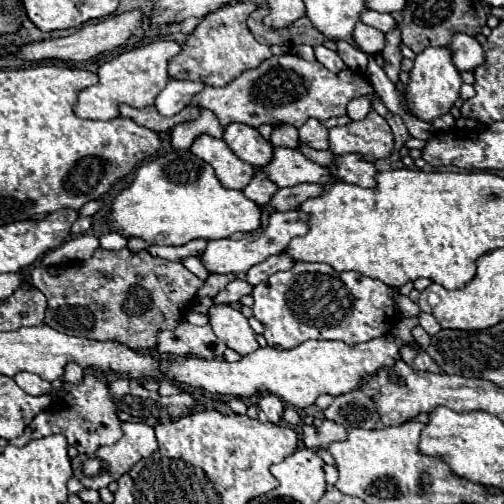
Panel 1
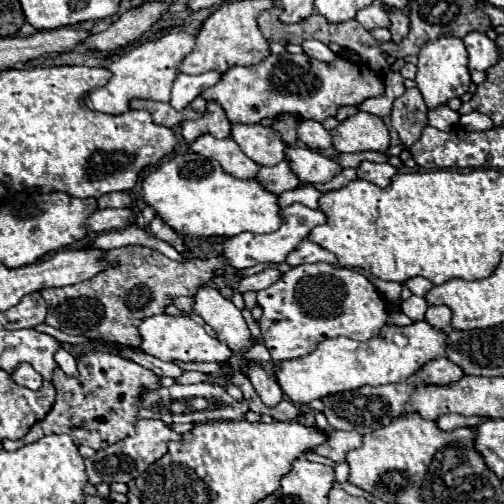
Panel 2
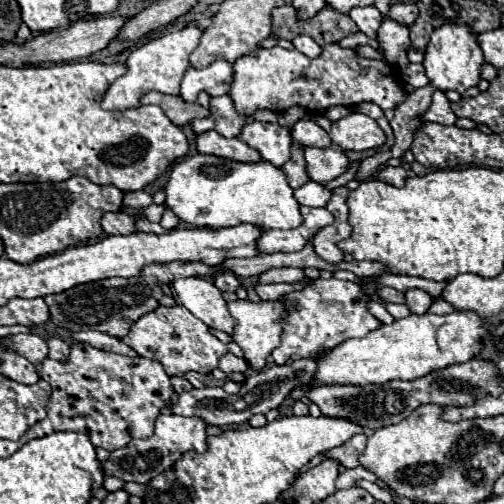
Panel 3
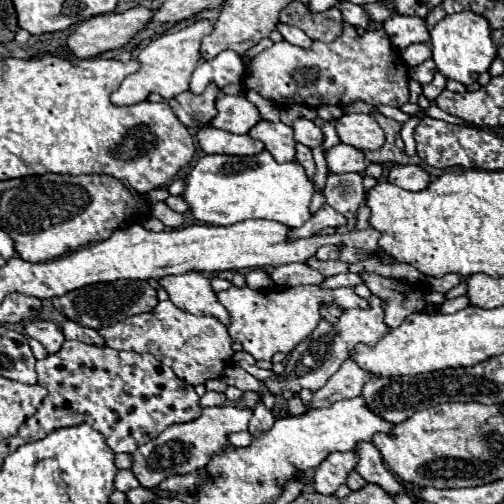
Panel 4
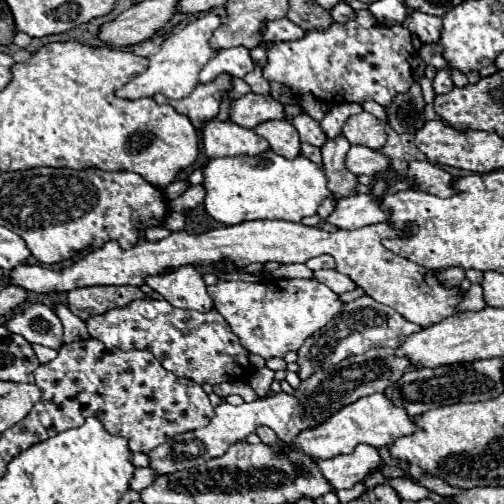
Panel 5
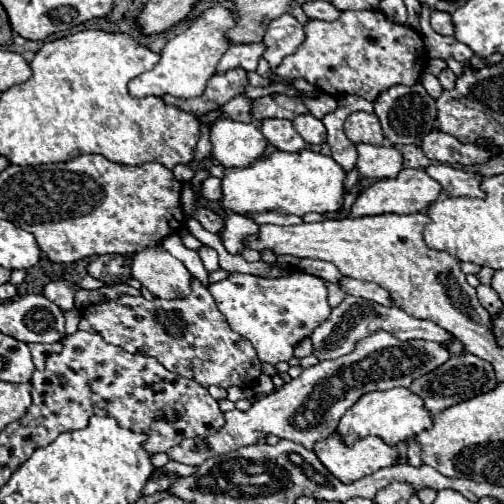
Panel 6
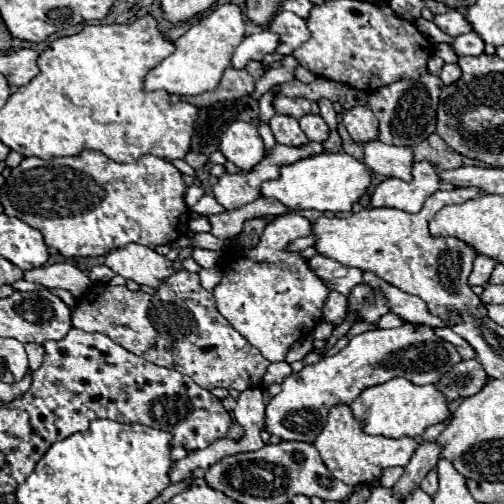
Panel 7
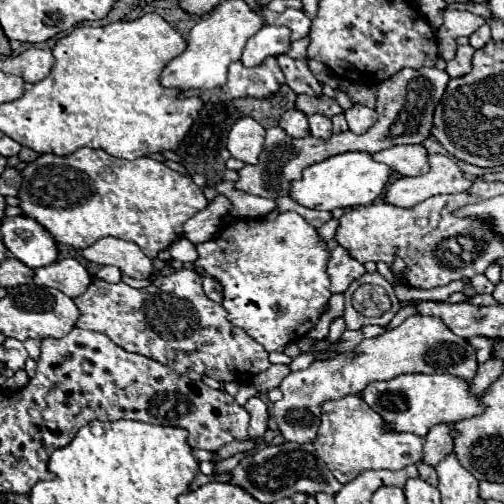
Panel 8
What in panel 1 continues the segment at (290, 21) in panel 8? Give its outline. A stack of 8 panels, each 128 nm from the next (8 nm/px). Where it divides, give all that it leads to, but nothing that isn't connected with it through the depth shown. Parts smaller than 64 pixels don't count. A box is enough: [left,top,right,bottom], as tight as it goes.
[314,46,346,72]

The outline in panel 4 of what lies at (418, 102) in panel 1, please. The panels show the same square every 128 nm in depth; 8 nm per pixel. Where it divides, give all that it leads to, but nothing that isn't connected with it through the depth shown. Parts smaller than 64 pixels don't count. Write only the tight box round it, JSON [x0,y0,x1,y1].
[430,12,496,86]

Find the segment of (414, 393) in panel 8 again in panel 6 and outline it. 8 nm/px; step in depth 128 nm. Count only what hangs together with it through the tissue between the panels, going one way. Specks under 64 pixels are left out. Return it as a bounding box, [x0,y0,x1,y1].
[336,388,432,446]

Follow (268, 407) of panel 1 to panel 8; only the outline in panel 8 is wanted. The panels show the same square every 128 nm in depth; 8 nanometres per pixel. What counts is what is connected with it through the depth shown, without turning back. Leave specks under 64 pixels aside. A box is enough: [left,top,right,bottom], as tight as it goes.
[196,212,330,352]

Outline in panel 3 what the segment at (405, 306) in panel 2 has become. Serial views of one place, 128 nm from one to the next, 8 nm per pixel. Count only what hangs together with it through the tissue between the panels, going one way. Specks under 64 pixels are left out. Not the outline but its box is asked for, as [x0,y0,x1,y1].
[406,290,432,314]

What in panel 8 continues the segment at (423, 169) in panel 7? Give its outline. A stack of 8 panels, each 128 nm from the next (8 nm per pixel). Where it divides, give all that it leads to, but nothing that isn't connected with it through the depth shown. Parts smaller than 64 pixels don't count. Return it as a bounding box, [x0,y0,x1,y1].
[384,156,472,208]

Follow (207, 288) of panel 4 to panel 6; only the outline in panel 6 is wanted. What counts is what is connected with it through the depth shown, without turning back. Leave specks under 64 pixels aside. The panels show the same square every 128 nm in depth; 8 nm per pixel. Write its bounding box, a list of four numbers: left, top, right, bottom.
[130,246,192,300]

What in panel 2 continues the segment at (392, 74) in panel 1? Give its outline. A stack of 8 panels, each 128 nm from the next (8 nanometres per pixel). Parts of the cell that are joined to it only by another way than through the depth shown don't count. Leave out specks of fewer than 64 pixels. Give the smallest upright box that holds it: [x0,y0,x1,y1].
[388,10,410,42]

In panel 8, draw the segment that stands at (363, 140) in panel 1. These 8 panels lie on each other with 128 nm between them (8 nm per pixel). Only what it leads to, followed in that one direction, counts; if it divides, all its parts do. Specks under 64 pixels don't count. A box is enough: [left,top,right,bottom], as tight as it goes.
[344,104,378,134]

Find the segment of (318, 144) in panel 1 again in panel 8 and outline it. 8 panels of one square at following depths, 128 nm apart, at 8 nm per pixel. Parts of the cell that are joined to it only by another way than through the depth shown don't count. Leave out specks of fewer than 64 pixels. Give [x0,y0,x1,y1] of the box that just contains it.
[308,114,332,138]

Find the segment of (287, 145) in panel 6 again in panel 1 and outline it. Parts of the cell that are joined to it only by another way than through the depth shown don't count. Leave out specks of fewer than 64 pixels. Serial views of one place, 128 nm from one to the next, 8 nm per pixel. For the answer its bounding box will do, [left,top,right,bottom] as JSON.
[222,124,272,168]

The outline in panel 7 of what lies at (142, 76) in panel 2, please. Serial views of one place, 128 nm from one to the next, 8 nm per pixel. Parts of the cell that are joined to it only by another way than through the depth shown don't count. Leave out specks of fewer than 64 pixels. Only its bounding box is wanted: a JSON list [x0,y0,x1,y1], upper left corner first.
[142,4,246,96]

